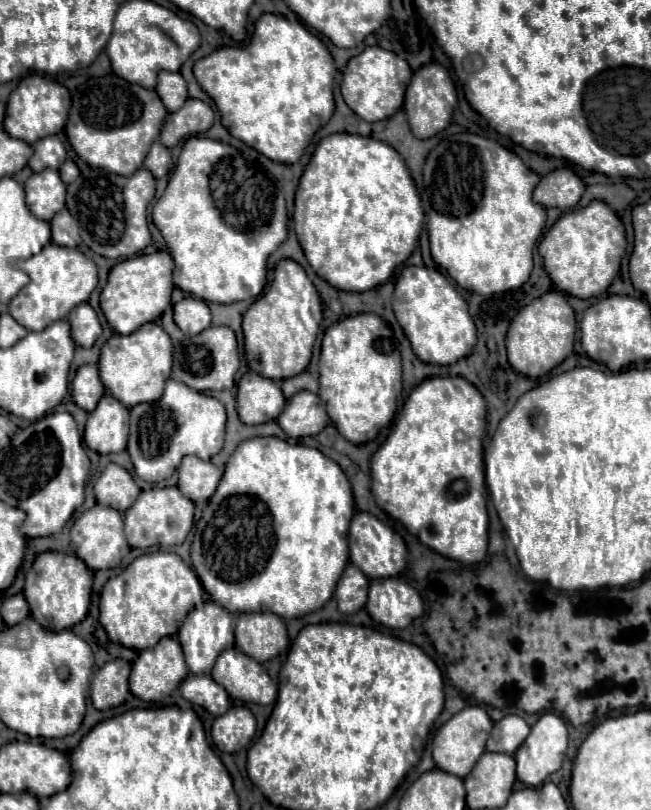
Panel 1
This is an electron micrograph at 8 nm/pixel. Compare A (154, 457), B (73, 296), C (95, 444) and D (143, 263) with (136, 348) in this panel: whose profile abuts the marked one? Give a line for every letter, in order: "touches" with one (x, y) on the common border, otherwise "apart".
A: touches (154, 400)
B: apart
C: touches (118, 400)
D: touches (137, 329)

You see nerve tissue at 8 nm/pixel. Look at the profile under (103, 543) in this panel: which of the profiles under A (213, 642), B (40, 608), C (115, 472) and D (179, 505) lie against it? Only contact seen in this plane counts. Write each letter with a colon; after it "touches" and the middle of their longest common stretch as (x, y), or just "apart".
A: apart
B: touches (85, 563)
C: touches (108, 506)
D: touches (124, 532)

